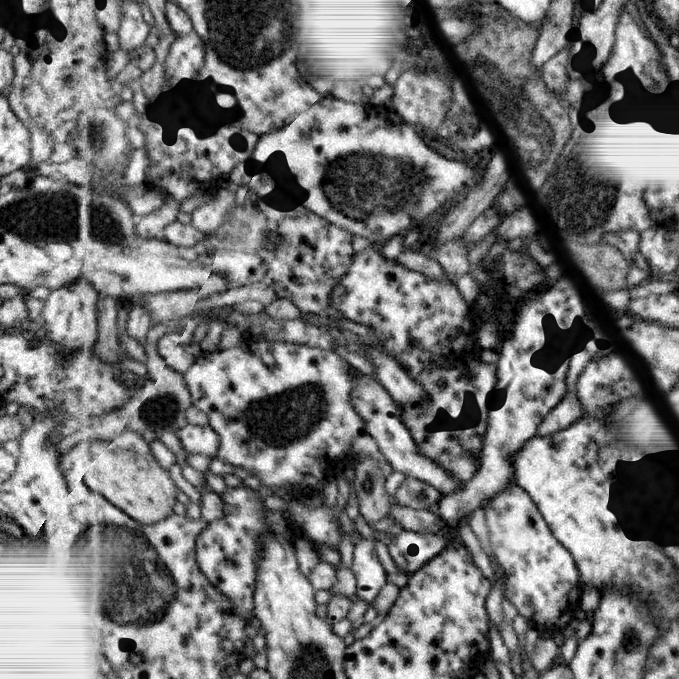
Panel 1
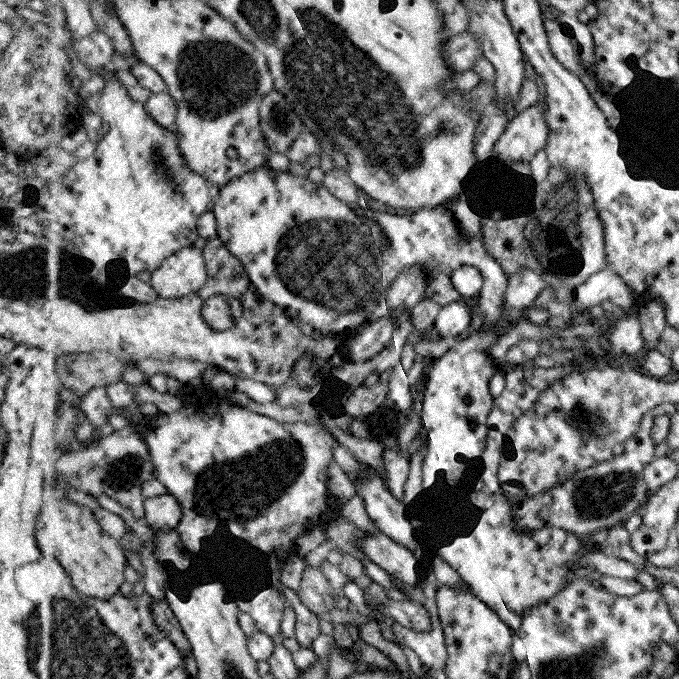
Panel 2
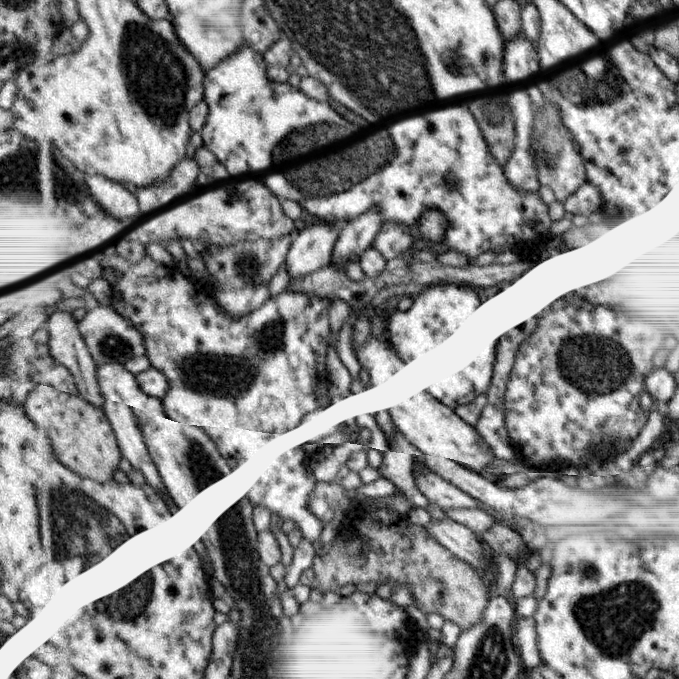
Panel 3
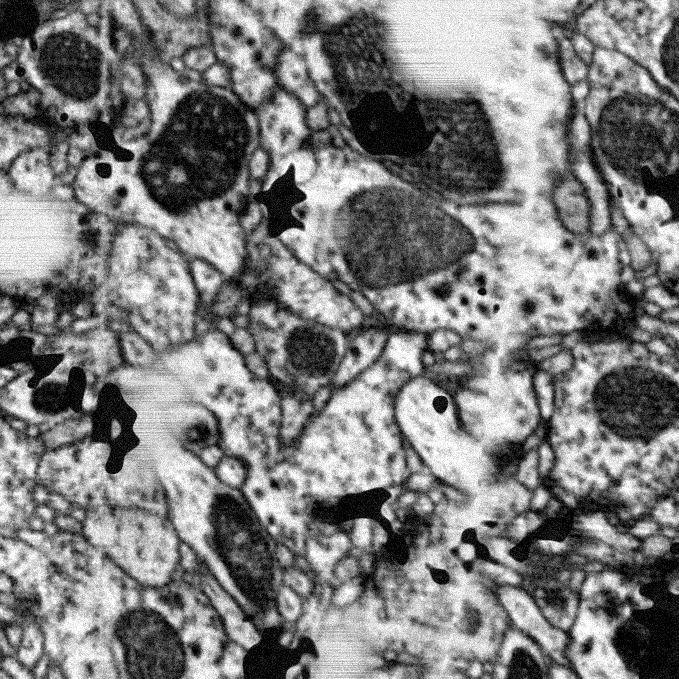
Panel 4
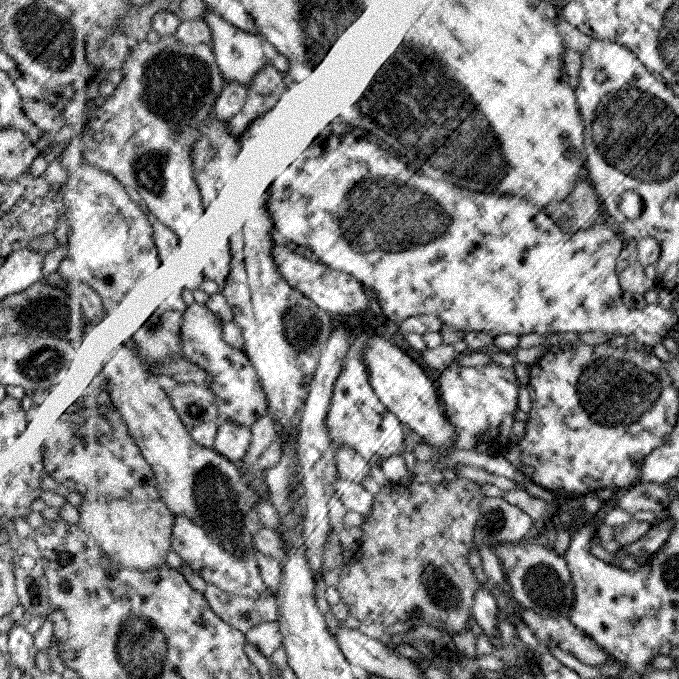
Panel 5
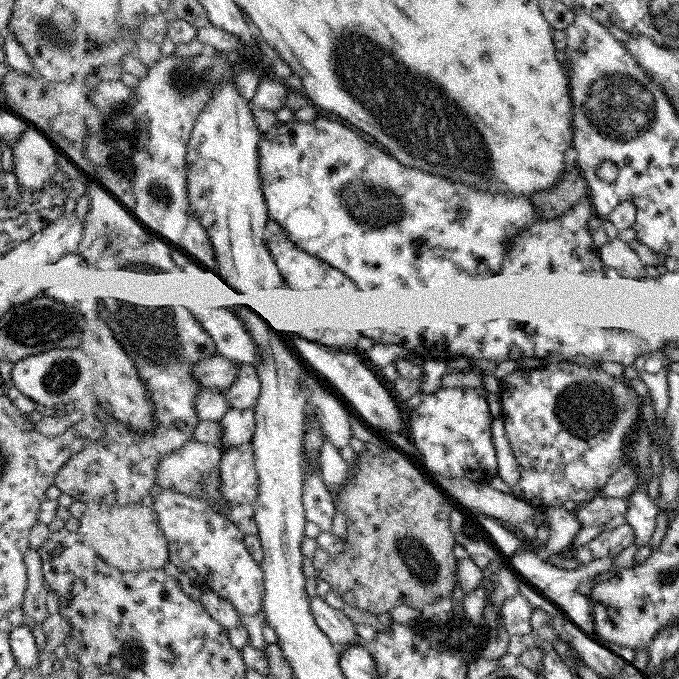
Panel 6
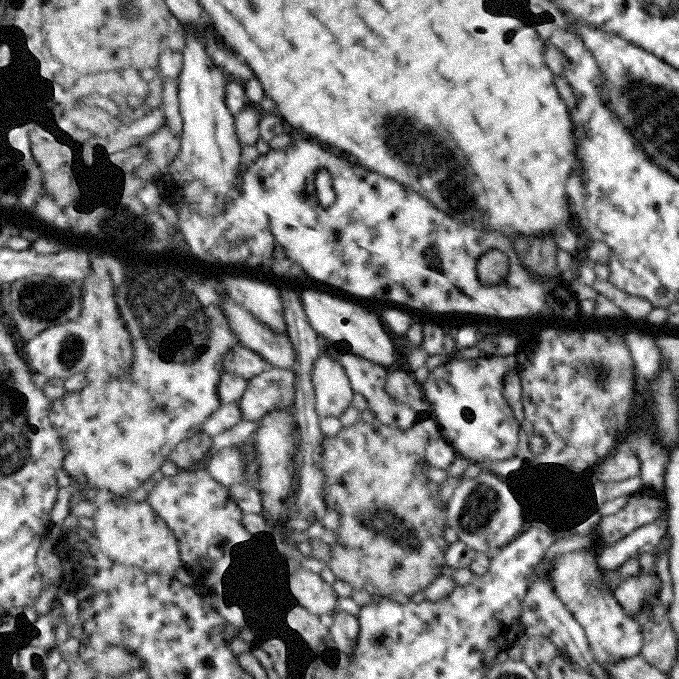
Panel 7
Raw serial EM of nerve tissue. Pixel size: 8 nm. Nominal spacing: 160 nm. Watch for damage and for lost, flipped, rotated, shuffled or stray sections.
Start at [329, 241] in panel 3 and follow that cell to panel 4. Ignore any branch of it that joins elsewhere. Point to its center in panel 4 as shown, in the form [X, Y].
[368, 347]

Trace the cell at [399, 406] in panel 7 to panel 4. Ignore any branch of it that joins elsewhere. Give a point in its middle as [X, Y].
[354, 449]

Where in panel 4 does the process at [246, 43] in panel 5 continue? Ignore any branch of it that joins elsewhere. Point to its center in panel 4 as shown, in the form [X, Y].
[505, 275]

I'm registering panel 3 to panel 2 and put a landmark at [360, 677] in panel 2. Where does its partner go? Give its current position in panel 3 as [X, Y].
[377, 581]

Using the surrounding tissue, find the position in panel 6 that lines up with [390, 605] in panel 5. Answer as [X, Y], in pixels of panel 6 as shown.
[387, 599]

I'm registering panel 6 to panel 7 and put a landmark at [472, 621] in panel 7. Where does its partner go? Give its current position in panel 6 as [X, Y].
[465, 625]

